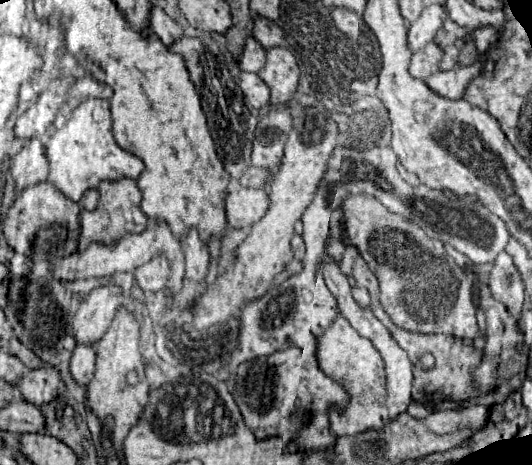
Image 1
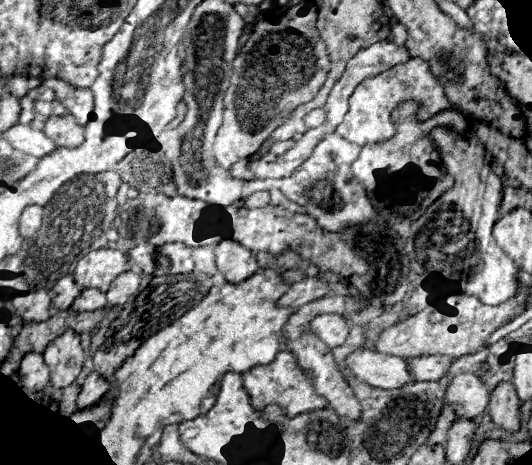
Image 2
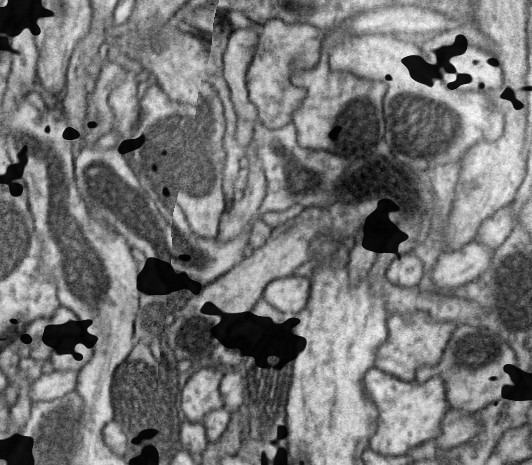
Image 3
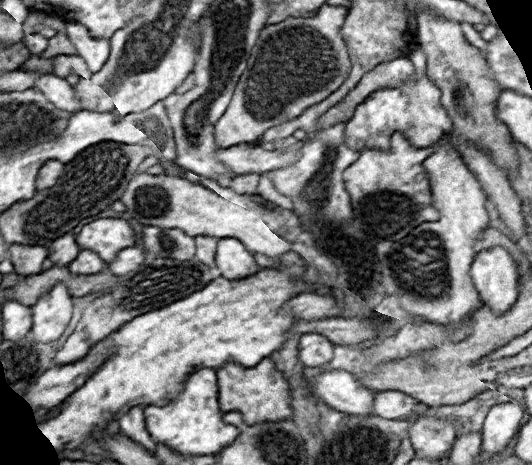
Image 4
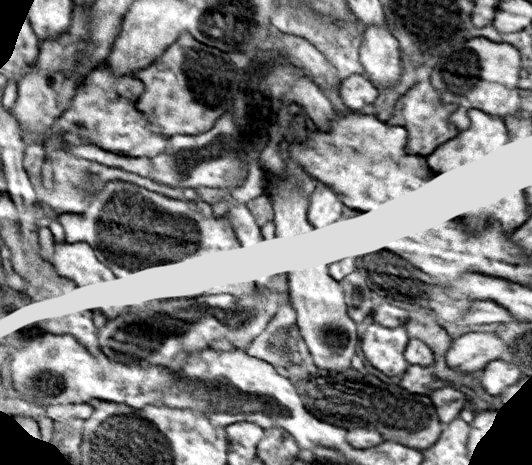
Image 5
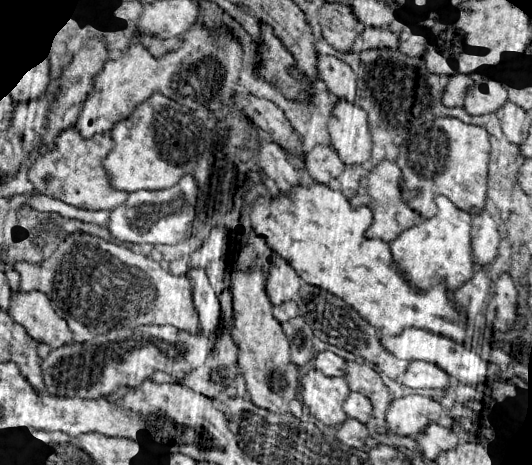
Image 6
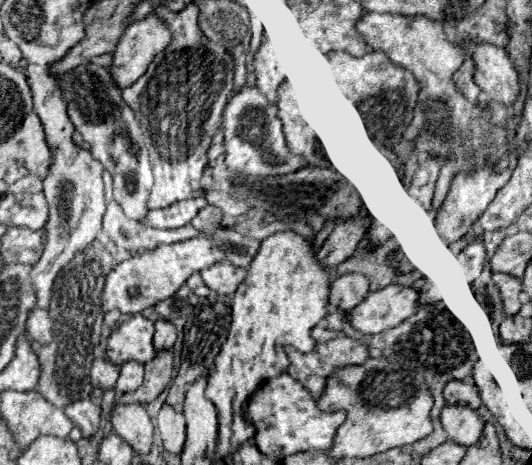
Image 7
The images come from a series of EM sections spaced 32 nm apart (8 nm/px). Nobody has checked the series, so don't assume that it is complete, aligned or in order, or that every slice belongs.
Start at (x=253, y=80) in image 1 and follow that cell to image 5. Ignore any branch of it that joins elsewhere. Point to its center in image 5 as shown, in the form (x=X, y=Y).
(x=385, y=314)

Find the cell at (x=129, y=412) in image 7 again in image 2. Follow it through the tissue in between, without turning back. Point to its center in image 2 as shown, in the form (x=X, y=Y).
(x=65, y=358)

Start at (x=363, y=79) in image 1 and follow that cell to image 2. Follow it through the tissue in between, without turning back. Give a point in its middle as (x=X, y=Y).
(x=82, y=211)

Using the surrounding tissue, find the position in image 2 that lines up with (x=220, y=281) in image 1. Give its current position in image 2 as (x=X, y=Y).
(x=314, y=263)

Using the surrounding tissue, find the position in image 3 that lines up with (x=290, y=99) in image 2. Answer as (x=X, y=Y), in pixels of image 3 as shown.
(x=210, y=141)

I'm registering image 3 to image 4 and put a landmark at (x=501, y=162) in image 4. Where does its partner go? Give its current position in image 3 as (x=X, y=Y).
(x=370, y=2)

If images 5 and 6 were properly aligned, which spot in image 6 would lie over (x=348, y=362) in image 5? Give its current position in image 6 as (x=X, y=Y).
(x=286, y=405)

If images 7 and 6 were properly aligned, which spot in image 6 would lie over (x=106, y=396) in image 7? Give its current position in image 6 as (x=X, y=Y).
(x=373, y=436)

